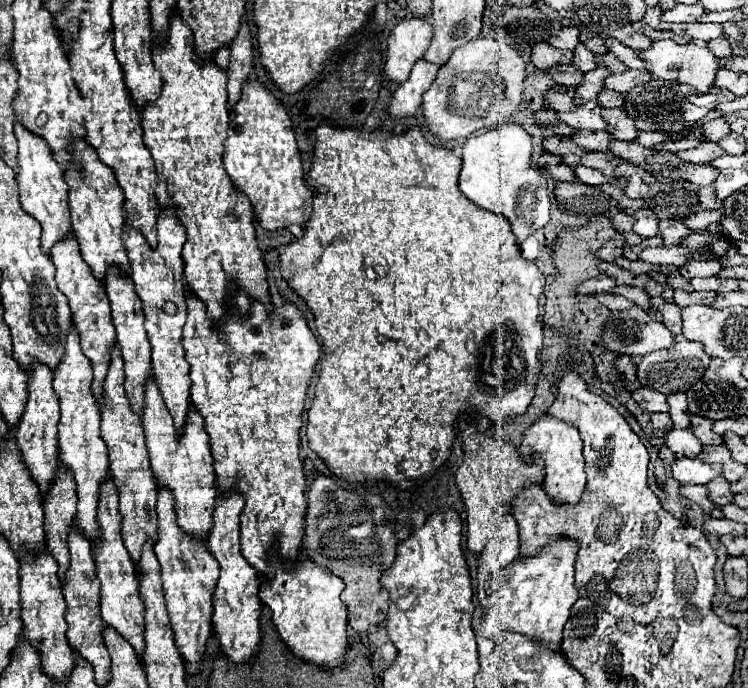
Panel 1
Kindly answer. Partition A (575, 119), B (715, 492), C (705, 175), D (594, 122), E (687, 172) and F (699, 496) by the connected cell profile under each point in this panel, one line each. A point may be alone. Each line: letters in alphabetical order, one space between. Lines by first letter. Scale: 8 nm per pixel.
A D
B
C E
F

